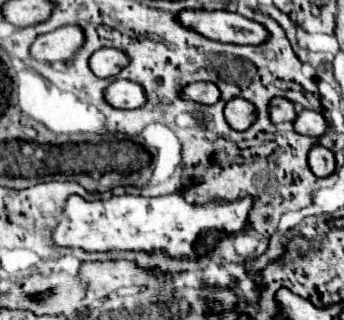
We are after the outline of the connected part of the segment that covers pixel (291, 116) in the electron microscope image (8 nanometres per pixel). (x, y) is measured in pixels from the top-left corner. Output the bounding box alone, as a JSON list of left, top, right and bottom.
[271,98,297,124]

